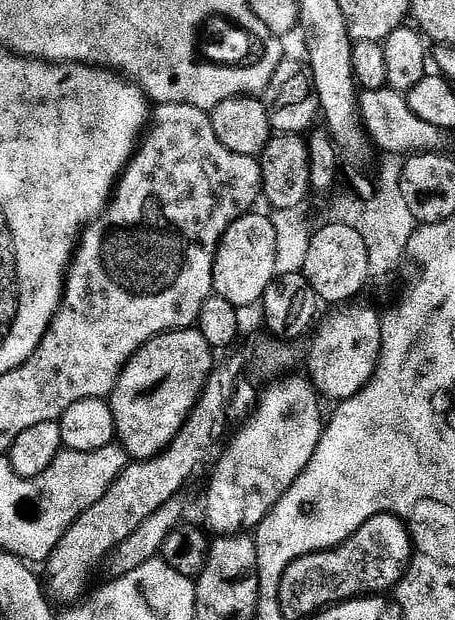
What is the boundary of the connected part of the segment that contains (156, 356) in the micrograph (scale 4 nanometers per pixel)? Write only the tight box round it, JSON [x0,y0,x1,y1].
[107,330,215,427]

